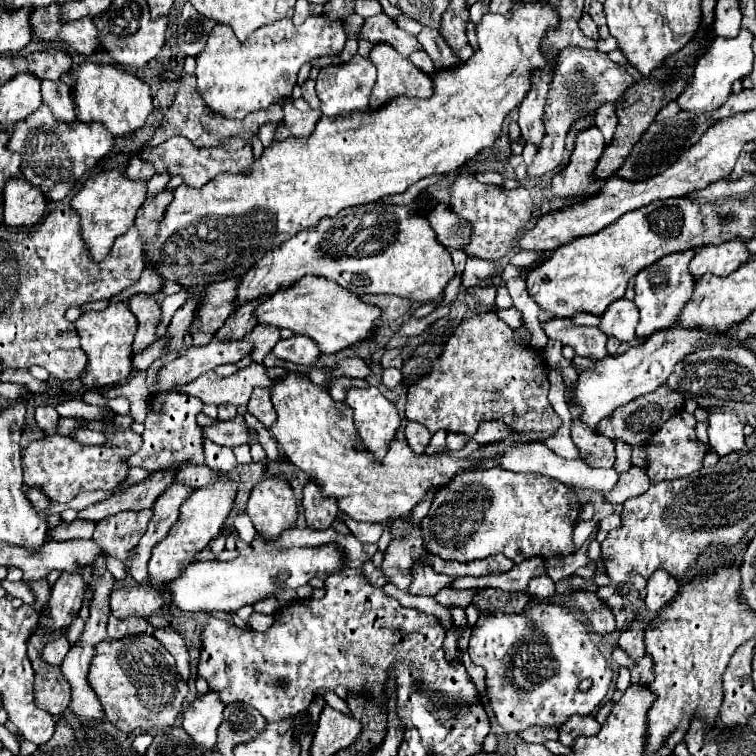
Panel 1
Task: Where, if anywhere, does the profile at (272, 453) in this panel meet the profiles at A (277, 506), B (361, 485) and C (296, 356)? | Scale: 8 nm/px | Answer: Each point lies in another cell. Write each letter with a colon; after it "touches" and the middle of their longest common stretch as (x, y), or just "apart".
A: apart
B: touches (277, 444)
C: apart

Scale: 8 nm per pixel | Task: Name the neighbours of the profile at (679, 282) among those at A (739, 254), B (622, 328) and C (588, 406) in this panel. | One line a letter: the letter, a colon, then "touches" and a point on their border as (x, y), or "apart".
A: touches (689, 264)
B: touches (639, 317)
C: touches (661, 330)

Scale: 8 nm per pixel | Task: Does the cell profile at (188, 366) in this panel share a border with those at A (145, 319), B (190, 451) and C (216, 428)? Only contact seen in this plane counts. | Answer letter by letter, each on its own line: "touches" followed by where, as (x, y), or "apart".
A: apart
B: touches (164, 391)
C: apart

